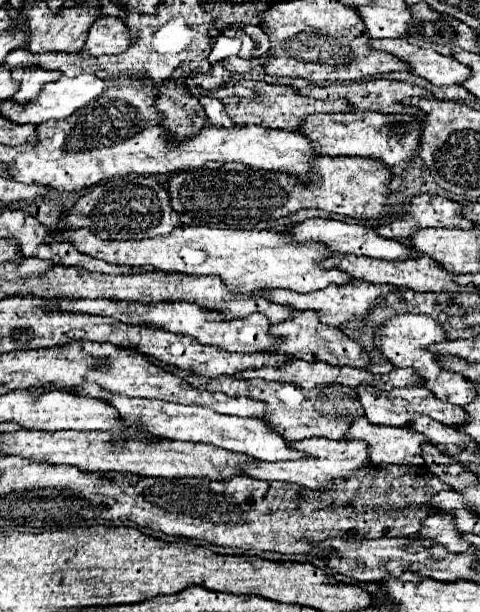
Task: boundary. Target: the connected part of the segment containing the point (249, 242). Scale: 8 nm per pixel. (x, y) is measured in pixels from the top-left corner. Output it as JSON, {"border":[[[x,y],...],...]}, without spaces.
{"border":[[[178,227],[168,235],[152,239],[104,241],[90,229],[64,229],[52,235],[52,241],[68,241],[80,253],[102,259],[110,265],[152,267],[156,271],[186,273],[186,275],[216,275],[232,293],[252,293],[260,289],[290,289],[296,293],[312,293],[332,283],[348,283],[350,277],[338,269],[320,269],[324,257],[332,257],[324,245],[292,245],[284,243],[282,231],[254,229],[218,229],[218,227]]]}

